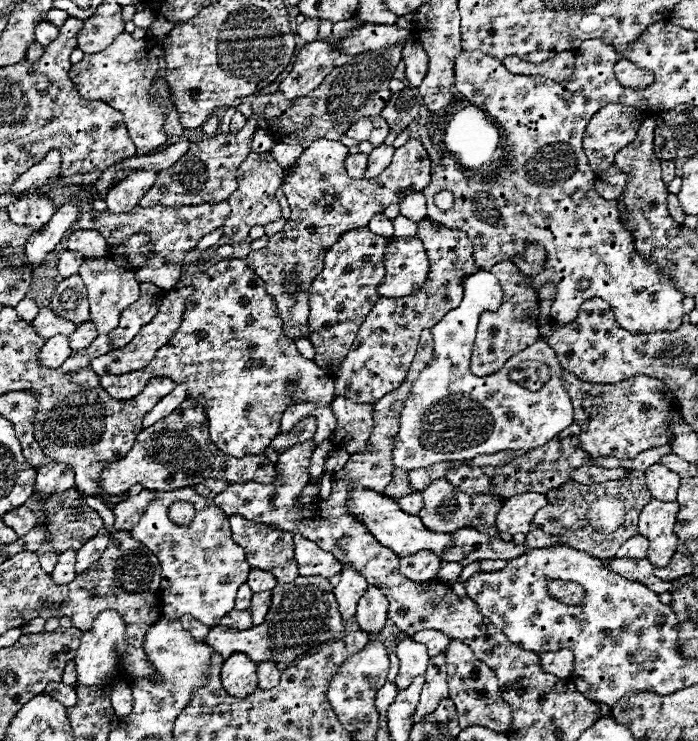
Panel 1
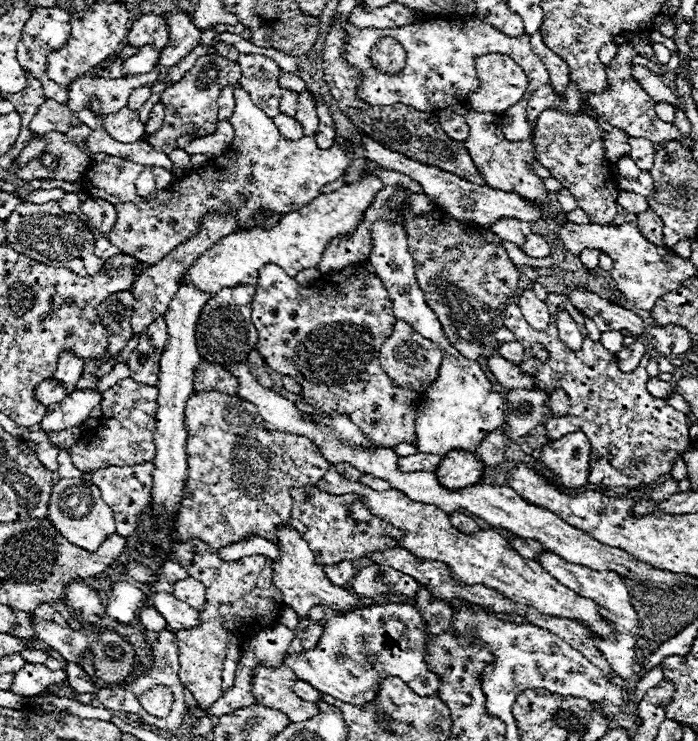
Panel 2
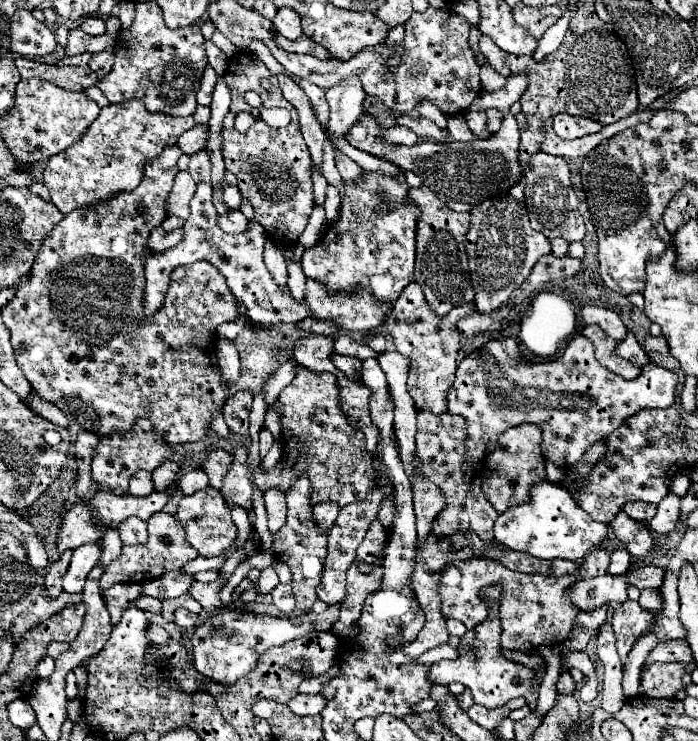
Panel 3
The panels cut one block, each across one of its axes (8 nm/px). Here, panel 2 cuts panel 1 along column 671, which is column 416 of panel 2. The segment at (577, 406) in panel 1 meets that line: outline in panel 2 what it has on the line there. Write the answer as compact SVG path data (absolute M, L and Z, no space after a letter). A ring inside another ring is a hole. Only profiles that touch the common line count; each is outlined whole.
M265 264L258 270L258 288L252 300L252 320L258 332L258 350L264 362L282 376L294 376L302 386L302 396L322 408L322 412L338 412L350 416L362 432L376 444L398 446L402 442L414 444L416 440L416 410L420 394L408 388L398 388L384 374L378 352L394 326L392 304L384 284L364 264L350 264L338 272L322 274L310 288L304 288L284 270Z

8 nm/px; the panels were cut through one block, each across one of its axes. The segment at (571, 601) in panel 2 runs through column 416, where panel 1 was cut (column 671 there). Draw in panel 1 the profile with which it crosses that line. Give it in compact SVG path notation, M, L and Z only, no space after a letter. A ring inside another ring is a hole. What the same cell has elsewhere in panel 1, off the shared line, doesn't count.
M648 502L640 512L640 534L650 540L648 560L654 568L664 568L670 562L670 556L678 550L678 536L674 536L674 522L678 502Z

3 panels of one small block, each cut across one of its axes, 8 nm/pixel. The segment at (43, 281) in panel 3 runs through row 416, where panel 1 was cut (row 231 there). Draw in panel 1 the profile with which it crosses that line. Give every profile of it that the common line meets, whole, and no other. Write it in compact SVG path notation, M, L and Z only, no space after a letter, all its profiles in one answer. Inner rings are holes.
M228 202L218 204L200 204L200 206L154 206L154 208L140 208L136 206L132 212L126 214L112 214L112 212L84 212L80 214L76 228L80 230L98 230L110 246L122 244L128 236L136 232L150 232L154 254L150 260L136 270L138 282L152 282L162 290L176 288L180 274L182 274L182 262L186 252L190 252L206 234L214 232L224 224L224 220L230 216Z

